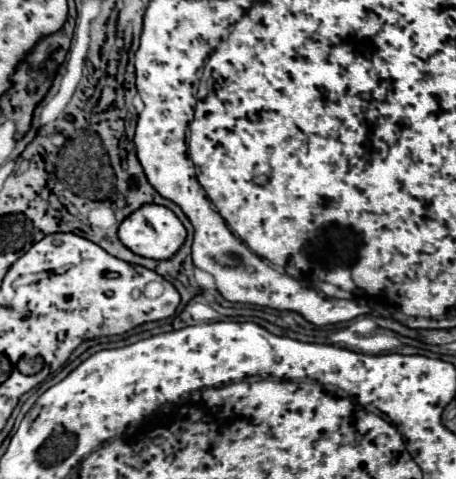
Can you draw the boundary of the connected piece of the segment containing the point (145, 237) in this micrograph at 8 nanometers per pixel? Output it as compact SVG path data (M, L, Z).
M144 205L122 221L122 225L118 229L118 237L136 255L162 261L162 259L170 259L172 255L178 253L178 249L182 247L182 243L186 239L186 229L180 223L180 219L168 207Z

